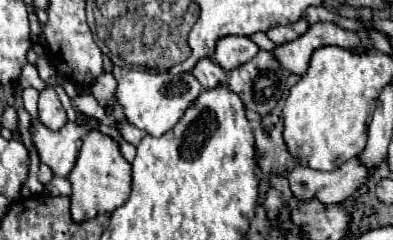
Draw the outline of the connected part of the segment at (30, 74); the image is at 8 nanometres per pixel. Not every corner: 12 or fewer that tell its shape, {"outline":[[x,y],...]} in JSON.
{"outline":[[29,62],[23,64],[19,86],[45,88],[37,68]]}

